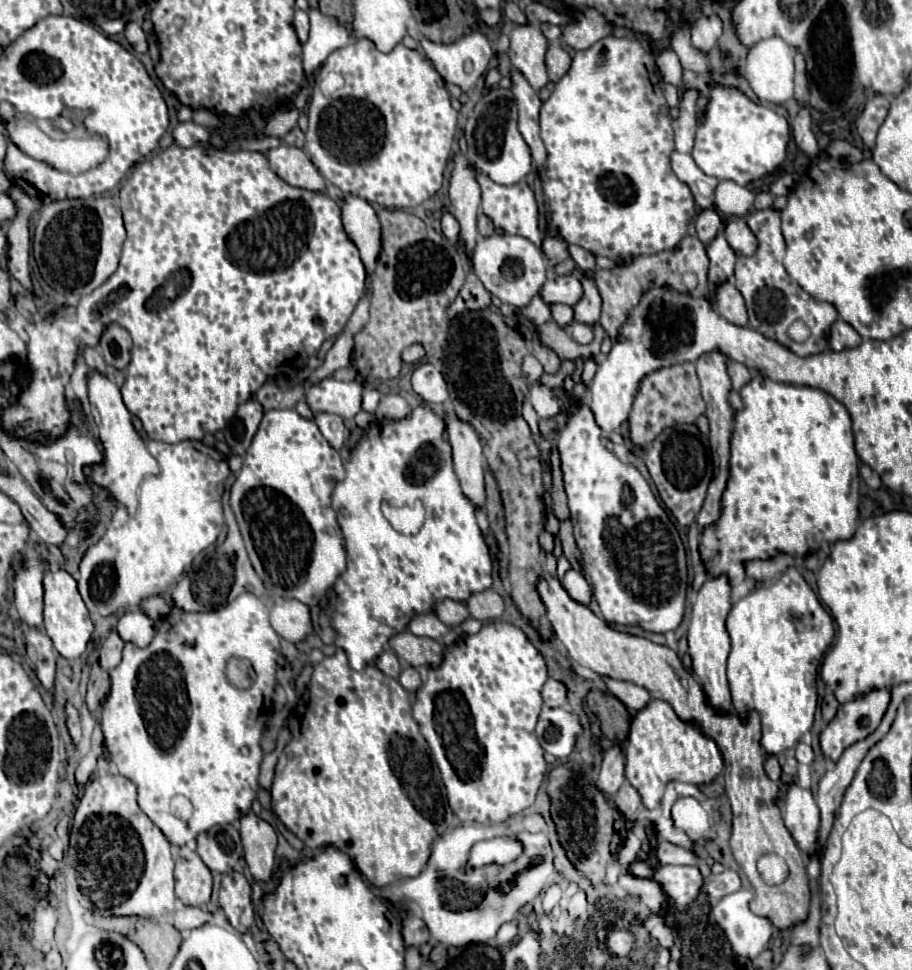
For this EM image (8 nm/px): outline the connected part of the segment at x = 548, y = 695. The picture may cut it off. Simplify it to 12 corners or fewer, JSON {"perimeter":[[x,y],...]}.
{"perimeter":[[549,679],[541,697],[549,707],[565,703],[565,687]]}

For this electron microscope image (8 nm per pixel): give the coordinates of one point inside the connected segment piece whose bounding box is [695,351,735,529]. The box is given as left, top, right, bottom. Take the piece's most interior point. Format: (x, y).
(712, 367)

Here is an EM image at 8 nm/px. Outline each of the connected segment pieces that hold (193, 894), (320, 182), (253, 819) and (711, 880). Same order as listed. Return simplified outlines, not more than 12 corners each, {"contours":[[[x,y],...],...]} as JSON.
{"contours":[[[181,847],[175,857],[175,895],[199,907],[213,877],[201,857]],[[299,147],[267,153],[289,185],[325,193],[325,179]],[[253,811],[239,819],[255,881],[271,879],[277,835]],[[731,869],[707,877],[711,903],[741,889],[741,879]]]}

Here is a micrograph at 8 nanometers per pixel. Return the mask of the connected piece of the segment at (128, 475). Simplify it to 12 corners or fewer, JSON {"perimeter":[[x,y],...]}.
{"perimeter":[[97,371],[91,417],[101,465],[85,477],[129,515],[159,465],[131,423],[119,387]]}

